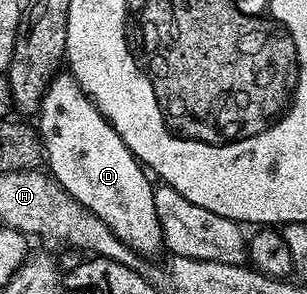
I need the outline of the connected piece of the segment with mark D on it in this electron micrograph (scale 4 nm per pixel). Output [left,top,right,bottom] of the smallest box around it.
[37,72,165,255]

